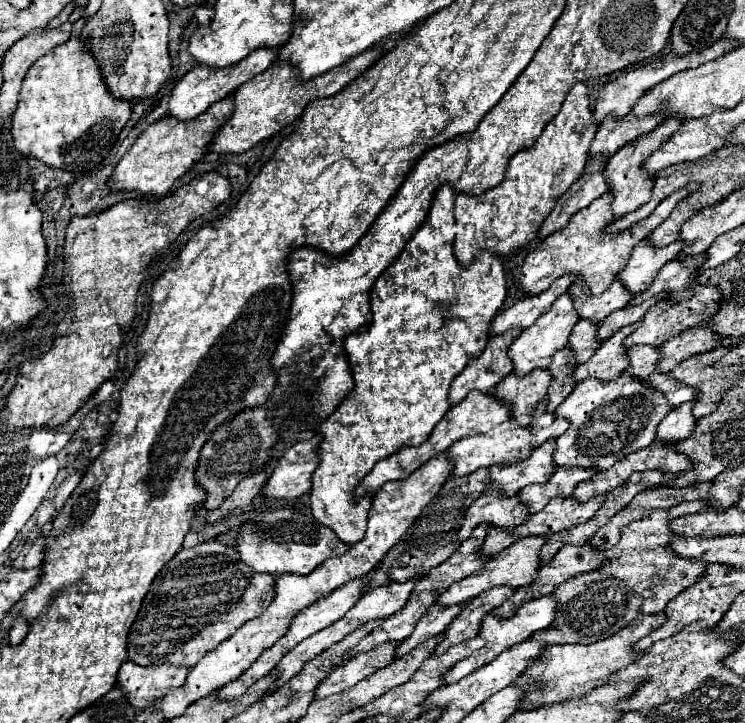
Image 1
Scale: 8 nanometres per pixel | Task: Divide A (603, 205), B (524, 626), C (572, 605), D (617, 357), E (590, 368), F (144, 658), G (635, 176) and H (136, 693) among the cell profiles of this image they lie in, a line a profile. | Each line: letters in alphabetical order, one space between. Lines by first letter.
A
B
C
D E
F
G
H

